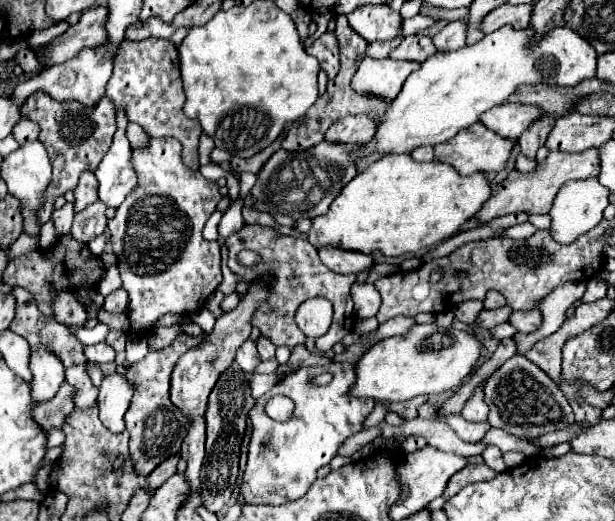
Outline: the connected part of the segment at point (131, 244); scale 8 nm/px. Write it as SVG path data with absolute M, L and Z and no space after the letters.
M172 137L152 138L144 149L132 149L132 165L138 175L138 185L116 209L116 217L108 221L112 235L112 247L118 257L118 269L122 275L122 289L128 293L128 321L134 335L146 335L166 313L194 313L206 297L216 291L222 281L220 273L220 247L202 237L206 219L216 211L216 203L222 199L218 183L208 181L202 173L188 169L182 161L182 145Z

